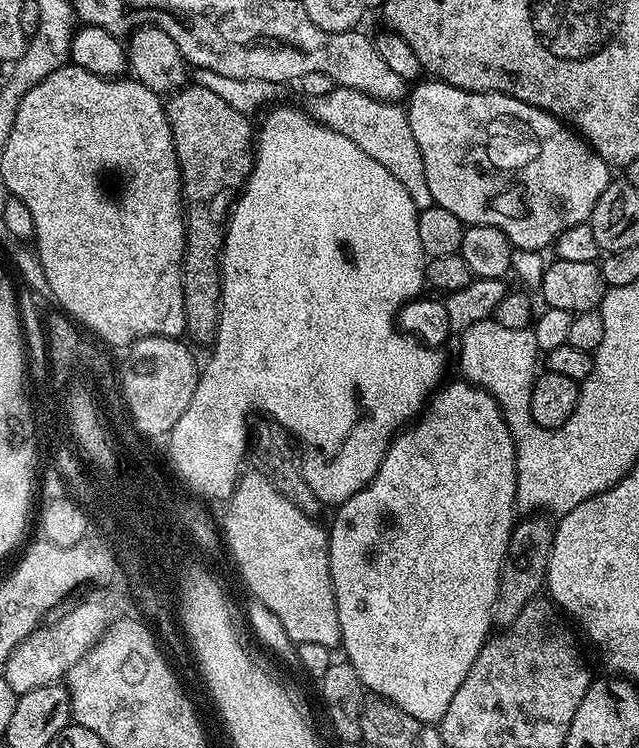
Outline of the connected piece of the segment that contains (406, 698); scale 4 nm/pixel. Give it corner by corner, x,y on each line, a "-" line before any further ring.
456,378
453,384
447,384
437,388
420,415
396,433
374,478
365,488
358,490
358,494
354,494
346,503
335,509
336,517
332,520
332,528
327,529
328,565
338,606
340,642
342,652
348,655
345,656
347,663
352,665
369,693
386,697
402,710
406,710
410,718
418,718
433,726
439,725
458,686
466,682
466,674
470,674
474,658
478,658
482,646
490,639
490,633
494,628
492,607
498,594
500,571
506,558
510,534
518,520
516,447
500,404
479,384
469,384
463,378

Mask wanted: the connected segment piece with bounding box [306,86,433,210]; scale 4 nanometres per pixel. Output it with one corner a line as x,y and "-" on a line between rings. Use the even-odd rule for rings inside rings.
339,86
331,87
307,102
309,104
306,105
306,111
312,119
338,134
344,134
346,138
350,138
350,142
354,142
354,146
359,146
365,154
370,154
374,162
386,166
386,170
390,170
390,174
394,174
394,178
398,178
398,182
406,186
406,194
414,198
417,209
433,207
430,185
426,182
426,170
422,166
422,150
418,150
418,142
414,142
408,113
399,103
370,98
370,94

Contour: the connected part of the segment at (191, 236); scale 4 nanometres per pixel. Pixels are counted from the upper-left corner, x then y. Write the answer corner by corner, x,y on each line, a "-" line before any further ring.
189,83
166,100
174,154
180,167
180,194
184,202
184,326
187,335
211,345
220,317
220,247
224,244
222,221
254,163
254,124
230,102
210,90

